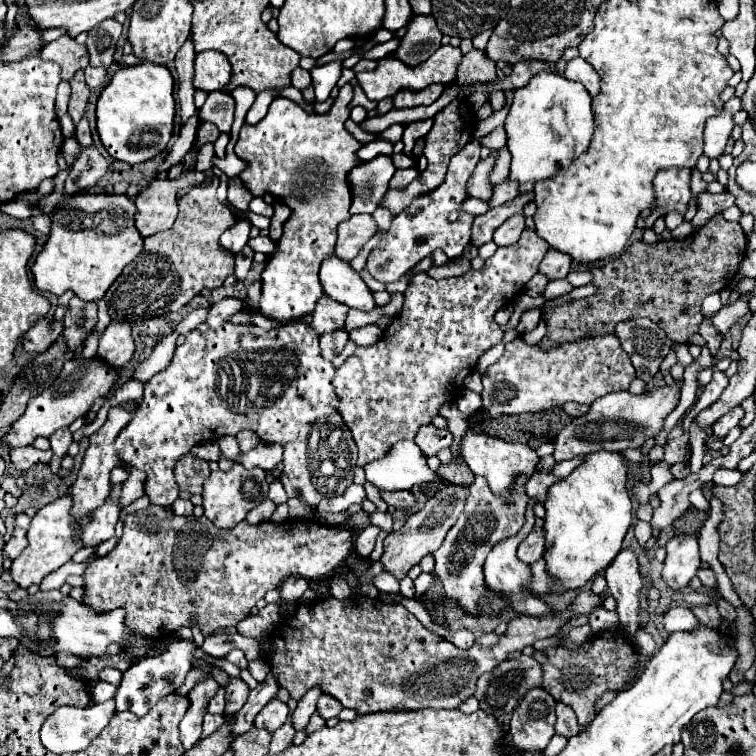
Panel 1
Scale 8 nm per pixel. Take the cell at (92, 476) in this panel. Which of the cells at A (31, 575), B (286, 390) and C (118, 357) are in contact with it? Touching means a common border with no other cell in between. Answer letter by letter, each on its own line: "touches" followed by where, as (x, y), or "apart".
A: touches (72, 516)
B: touches (117, 436)
C: apart

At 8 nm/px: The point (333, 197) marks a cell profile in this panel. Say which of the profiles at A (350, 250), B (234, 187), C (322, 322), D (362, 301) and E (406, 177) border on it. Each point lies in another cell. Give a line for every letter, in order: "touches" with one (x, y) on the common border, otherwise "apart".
A: touches (336, 233)
B: touches (245, 187)
C: touches (315, 305)
D: touches (318, 274)
E: apart

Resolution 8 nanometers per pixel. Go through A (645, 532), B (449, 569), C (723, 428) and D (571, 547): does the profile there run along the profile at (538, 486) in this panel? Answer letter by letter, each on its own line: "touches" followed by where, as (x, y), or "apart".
A: apart
B: touches (524, 487)
C: apart
D: touches (548, 490)

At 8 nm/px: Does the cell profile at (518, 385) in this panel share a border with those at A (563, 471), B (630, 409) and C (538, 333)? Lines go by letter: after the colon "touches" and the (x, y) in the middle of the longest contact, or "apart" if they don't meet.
A: apart
B: touches (607, 394)
C: touches (528, 343)

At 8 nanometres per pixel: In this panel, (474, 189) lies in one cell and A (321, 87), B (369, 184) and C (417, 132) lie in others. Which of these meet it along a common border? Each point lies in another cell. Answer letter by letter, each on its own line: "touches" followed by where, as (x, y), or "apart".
A: apart
B: apart
C: apart

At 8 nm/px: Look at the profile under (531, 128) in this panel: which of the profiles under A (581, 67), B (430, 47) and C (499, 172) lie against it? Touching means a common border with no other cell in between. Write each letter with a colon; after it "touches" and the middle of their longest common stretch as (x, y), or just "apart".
A: touches (579, 83)
B: apart
C: touches (510, 159)

